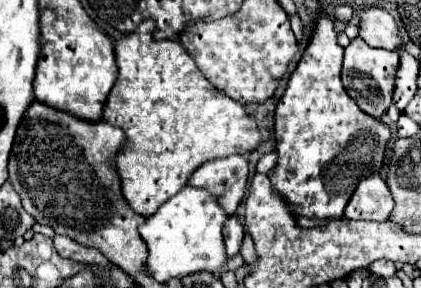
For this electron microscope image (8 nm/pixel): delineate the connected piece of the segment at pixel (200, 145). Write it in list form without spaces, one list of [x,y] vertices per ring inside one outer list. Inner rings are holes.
[[[142,21],[136,31],[124,35],[116,41],[116,63],[118,79],[106,99],[102,119],[120,127],[126,133],[126,143],[116,155],[116,169],[122,181],[122,195],[126,203],[136,209],[136,213],[150,217],[156,209],[166,203],[176,191],[180,191],[190,173],[202,163],[218,157],[246,155],[252,153],[260,143],[260,131],[256,121],[246,115],[244,107],[230,97],[224,97],[218,89],[208,85],[208,79],[198,73],[192,57],[184,53],[178,41],[156,41],[152,37],[154,21]]]

